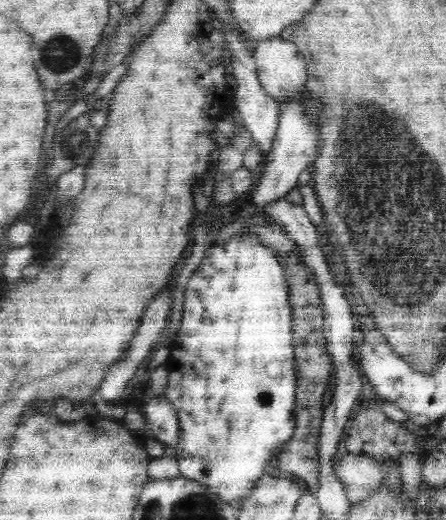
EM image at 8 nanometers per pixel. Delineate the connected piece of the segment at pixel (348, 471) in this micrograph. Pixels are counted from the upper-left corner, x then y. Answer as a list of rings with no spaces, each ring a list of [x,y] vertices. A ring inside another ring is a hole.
[[[347,453],[337,460],[335,473],[351,504],[363,502],[383,486],[383,469],[379,467],[379,461],[365,455]]]

